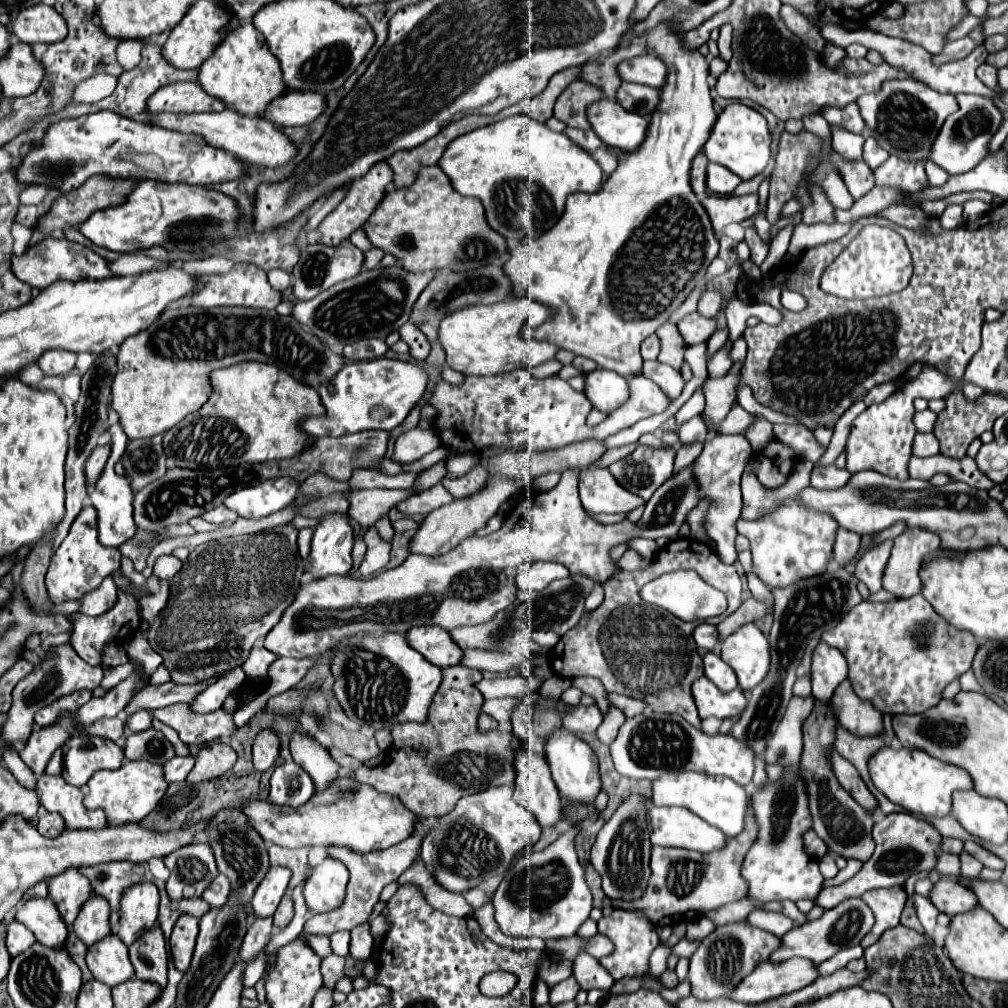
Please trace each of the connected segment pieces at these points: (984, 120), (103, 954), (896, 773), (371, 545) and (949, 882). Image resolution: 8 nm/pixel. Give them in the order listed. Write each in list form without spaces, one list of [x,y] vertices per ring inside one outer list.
[[[956,94],[960,110],[954,112],[942,126],[930,160],[942,166],[948,174],[964,174],[972,170],[976,164],[980,164],[988,156],[988,144],[992,136],[1002,126],[1002,112],[996,108],[994,100],[988,96],[976,96],[976,94]]]
[[[108,934],[100,942],[92,944],[86,954],[86,964],[92,976],[108,986],[118,986],[134,976],[128,948],[116,934]]]
[[[880,748],[868,760],[868,772],[874,786],[894,804],[902,806],[910,814],[916,816],[946,816],[950,814],[952,806],[952,792],[954,790],[970,790],[972,778],[952,764],[932,758],[924,750],[910,750],[910,748]]]
[[[368,528],[366,534],[364,534],[364,540],[368,544],[368,552],[366,552],[366,558],[364,558],[362,566],[360,566],[360,576],[368,578],[368,576],[372,576],[374,572],[382,570],[388,564],[392,544],[382,540],[376,528]]]
[[[942,876],[934,884],[934,888],[930,890],[928,898],[930,898],[930,902],[940,912],[944,912],[948,916],[954,916],[954,914],[972,910],[978,904],[978,900],[976,900],[976,896],[974,896],[972,890],[968,890],[960,882],[952,880],[952,878],[946,878],[946,876]]]

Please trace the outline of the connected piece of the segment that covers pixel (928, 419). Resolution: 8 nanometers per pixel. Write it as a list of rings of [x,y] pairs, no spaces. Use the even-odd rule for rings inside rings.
[[[922,410],[914,414],[914,426],[918,432],[932,432],[934,422],[936,422],[936,414],[932,410]]]

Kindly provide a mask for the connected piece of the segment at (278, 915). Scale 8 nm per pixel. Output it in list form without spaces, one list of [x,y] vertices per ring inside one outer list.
[[[282,898],[278,910],[274,912],[274,926],[276,928],[286,928],[290,924],[292,916],[294,916],[294,904],[292,904],[292,900],[290,898]]]

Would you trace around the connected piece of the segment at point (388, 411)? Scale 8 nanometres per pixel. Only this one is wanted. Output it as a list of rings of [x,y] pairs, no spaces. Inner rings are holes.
[[[368,360],[350,362],[324,386],[320,386],[320,398],[326,408],[322,416],[310,416],[300,422],[300,428],[308,436],[346,436],[362,430],[392,430],[396,428],[412,410],[412,406],[424,396],[426,390],[426,370],[412,362],[402,360]]]

